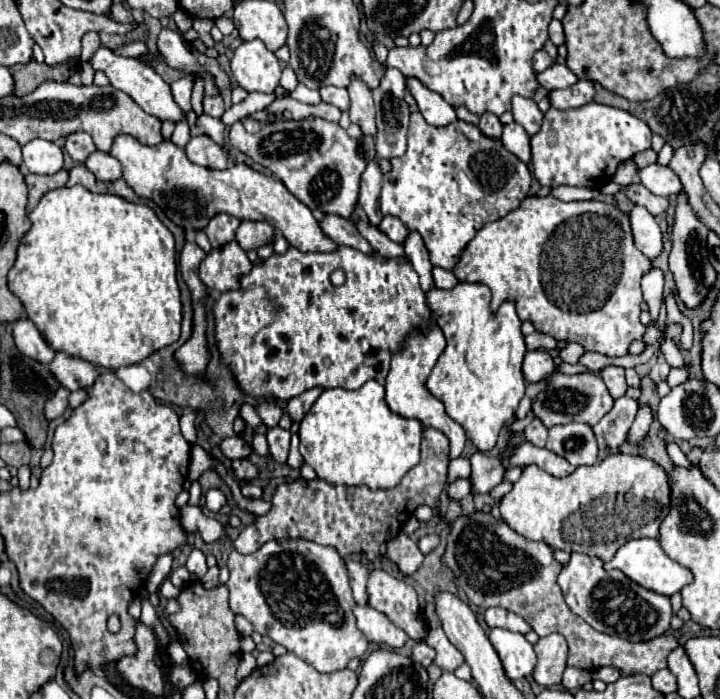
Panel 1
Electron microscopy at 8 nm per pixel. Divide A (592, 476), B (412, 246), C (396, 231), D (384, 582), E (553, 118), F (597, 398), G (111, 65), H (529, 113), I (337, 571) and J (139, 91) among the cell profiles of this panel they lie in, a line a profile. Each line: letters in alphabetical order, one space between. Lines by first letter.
A
B
C
D
E
F
G J
H
I

